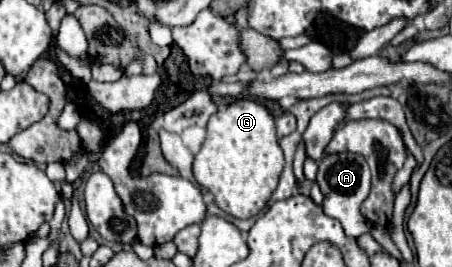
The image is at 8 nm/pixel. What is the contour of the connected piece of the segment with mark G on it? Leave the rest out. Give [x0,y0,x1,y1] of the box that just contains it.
[194,98,284,218]

